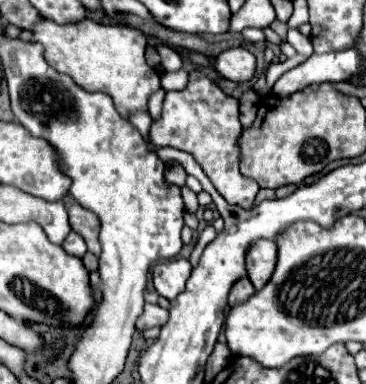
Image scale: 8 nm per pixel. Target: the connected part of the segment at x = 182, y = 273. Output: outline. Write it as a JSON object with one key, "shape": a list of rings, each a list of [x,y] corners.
{"shape":[[[172,259],[172,261],[158,263],[152,271],[152,283],[158,295],[166,297],[168,301],[174,301],[186,289],[190,271],[192,265],[188,259]]]}

